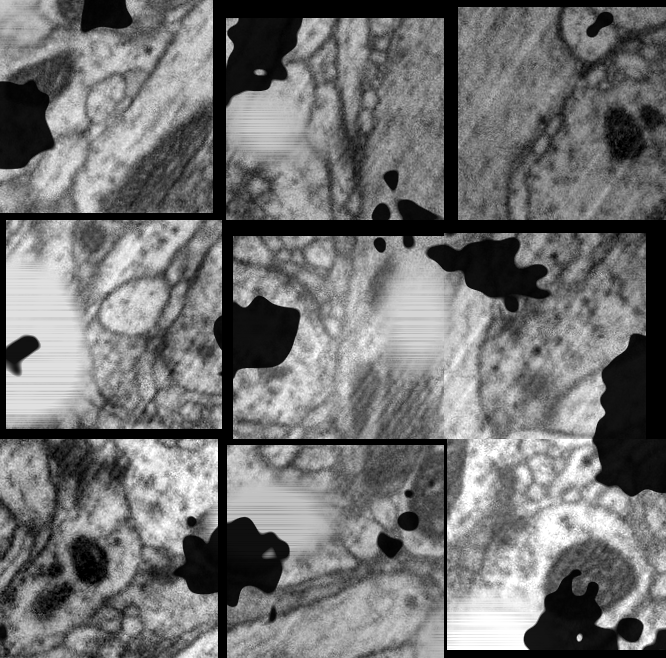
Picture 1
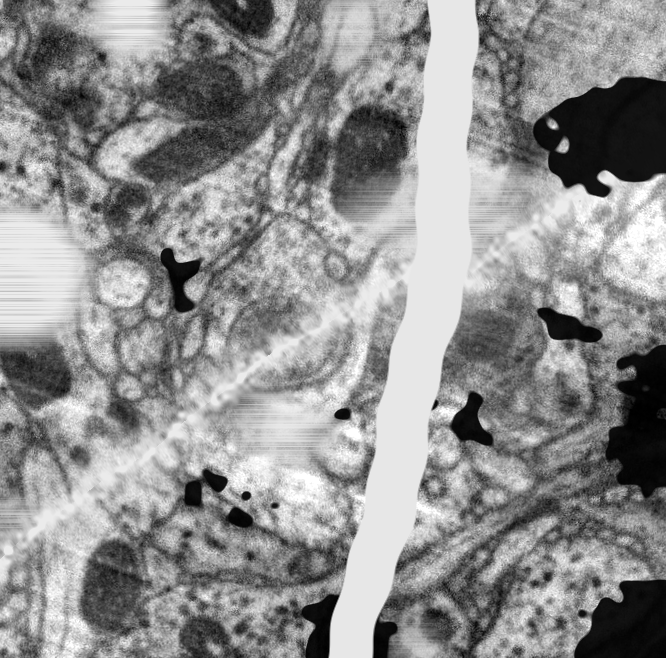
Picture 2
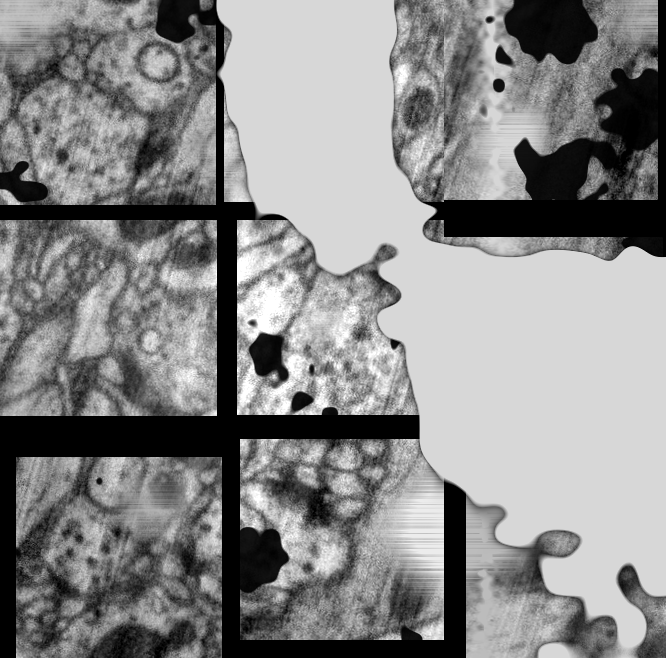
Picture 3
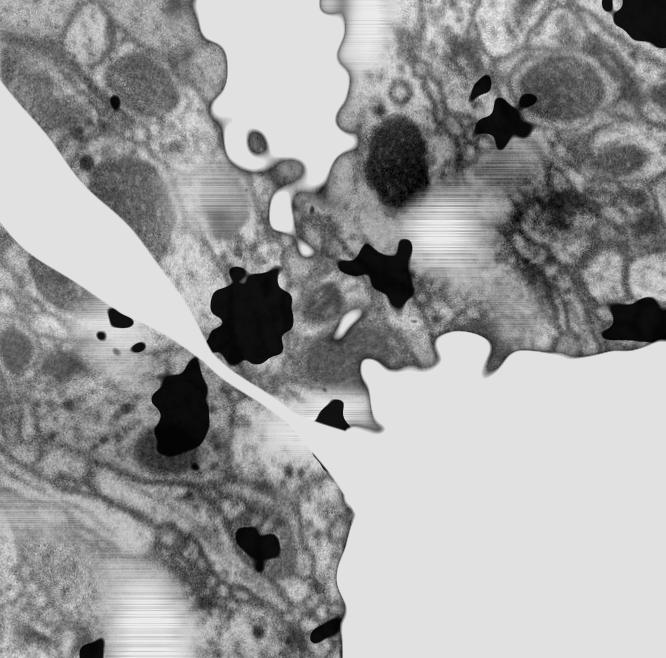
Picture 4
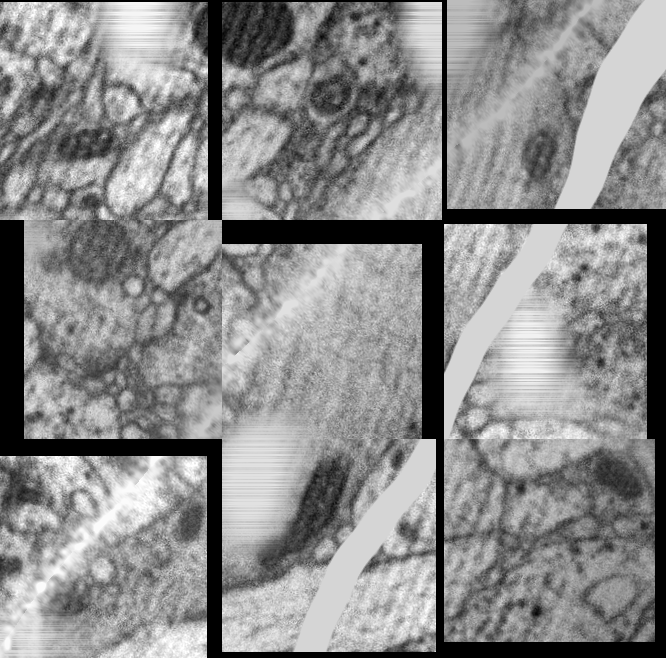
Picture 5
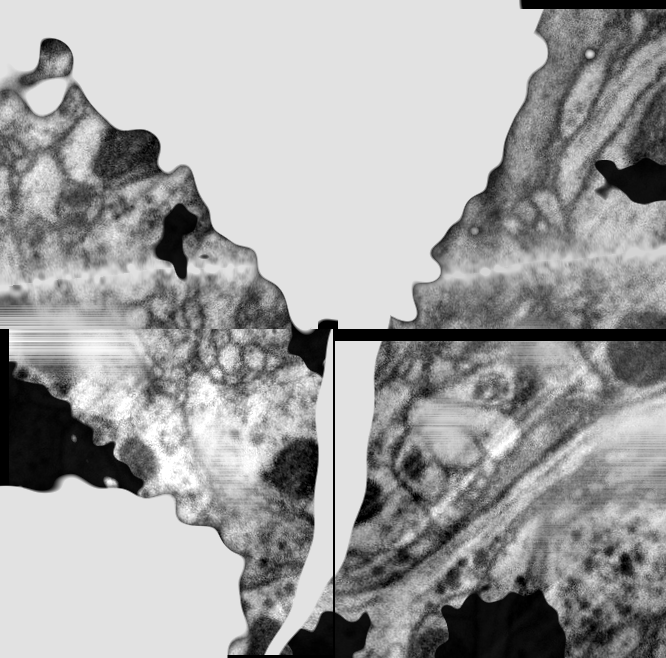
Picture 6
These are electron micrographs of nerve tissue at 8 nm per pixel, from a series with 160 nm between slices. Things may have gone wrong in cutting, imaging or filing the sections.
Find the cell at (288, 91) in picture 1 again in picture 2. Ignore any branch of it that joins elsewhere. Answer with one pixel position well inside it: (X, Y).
(399, 6)

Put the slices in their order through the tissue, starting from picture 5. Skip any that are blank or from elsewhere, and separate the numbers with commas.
5, 3, 1, 6, 2, 4

